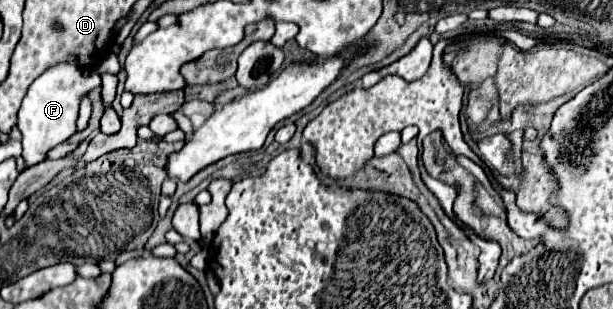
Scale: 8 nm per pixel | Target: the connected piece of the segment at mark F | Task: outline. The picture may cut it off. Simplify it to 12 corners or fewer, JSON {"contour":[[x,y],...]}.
{"contour":[[64,61],[30,85],[18,111],[28,167],[76,133],[92,69]]}

